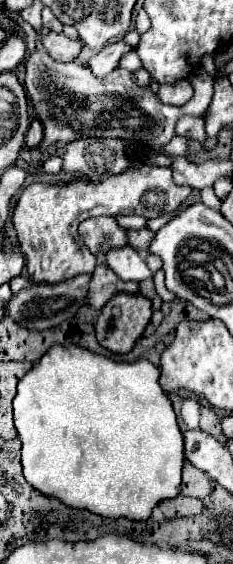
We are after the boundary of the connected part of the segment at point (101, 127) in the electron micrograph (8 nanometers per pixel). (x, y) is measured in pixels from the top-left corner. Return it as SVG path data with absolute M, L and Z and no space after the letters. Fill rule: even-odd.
M38 38L36 52L26 60L26 88L44 126L44 140L40 144L40 150L46 150L56 142L70 144L78 138L122 138L144 142L152 150L160 150L172 140L176 122L182 116L202 116L214 94L214 78L204 70L196 70L188 77L194 88L192 100L180 108L166 106L148 86L138 86L130 70L114 70L110 76L98 78L90 68L84 68L76 62L62 64L50 60L48 54L40 52L40 48L42 46ZM40 56L48 60L40 62ZM52 92L64 92L68 94L68 98L56 98Z

